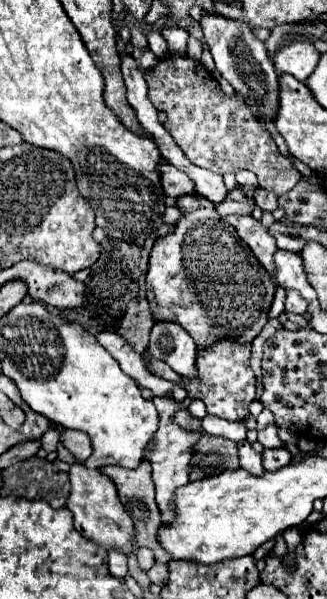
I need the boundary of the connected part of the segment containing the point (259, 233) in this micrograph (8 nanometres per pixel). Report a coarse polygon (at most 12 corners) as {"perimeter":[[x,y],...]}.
{"perimeter":[[228,215],[242,241],[274,273],[274,237],[252,215]]}

